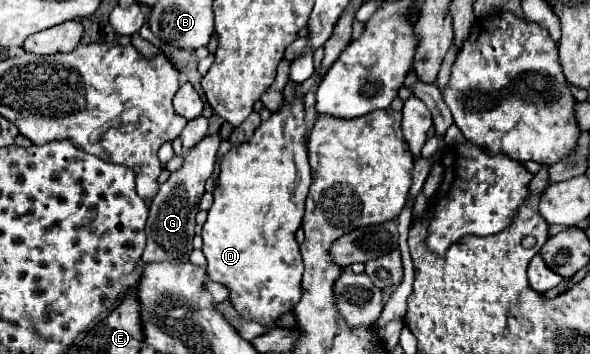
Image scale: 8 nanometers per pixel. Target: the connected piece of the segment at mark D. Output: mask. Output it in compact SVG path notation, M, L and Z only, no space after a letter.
M303 100L293 104L283 104L267 122L263 122L251 140L237 148L231 148L221 160L221 174L217 188L213 192L215 202L209 210L209 218L203 226L203 254L209 262L207 274L213 282L229 288L229 300L237 314L245 320L255 320L265 328L277 324L277 320L293 312L295 304L301 300L301 274L303 260L299 254L299 244L295 242L295 232L301 226L305 212L305 198L311 184L311 168L307 160L307 128L303 122L305 110Z

